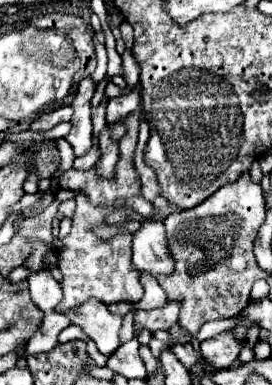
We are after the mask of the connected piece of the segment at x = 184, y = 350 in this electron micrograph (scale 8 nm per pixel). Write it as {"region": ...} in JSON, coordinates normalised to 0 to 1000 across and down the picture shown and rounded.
{"region":[[[684,891],[684,896],[640,896],[632,912],[647,917],[647,927],[662,932],[662,943],[669,943],[684,958],[699,958],[699,953],[721,948],[728,938],[743,938],[743,927],[713,912],[713,901],[706,901],[699,891]]]}

